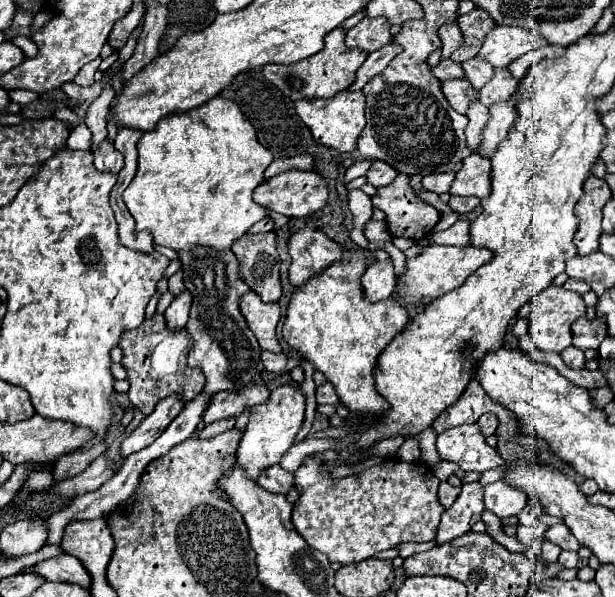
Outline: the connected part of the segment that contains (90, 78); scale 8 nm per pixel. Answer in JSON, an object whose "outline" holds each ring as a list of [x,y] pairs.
{"outline":[[[98,57],[98,61],[92,61],[92,63],[88,63],[88,65],[84,65],[84,69],[76,75],[76,79],[74,79],[74,83],[78,83],[78,85],[82,85],[82,87],[90,87],[92,83],[94,83],[94,73],[96,73],[96,69],[98,69],[98,65],[100,65],[100,57]]]}

